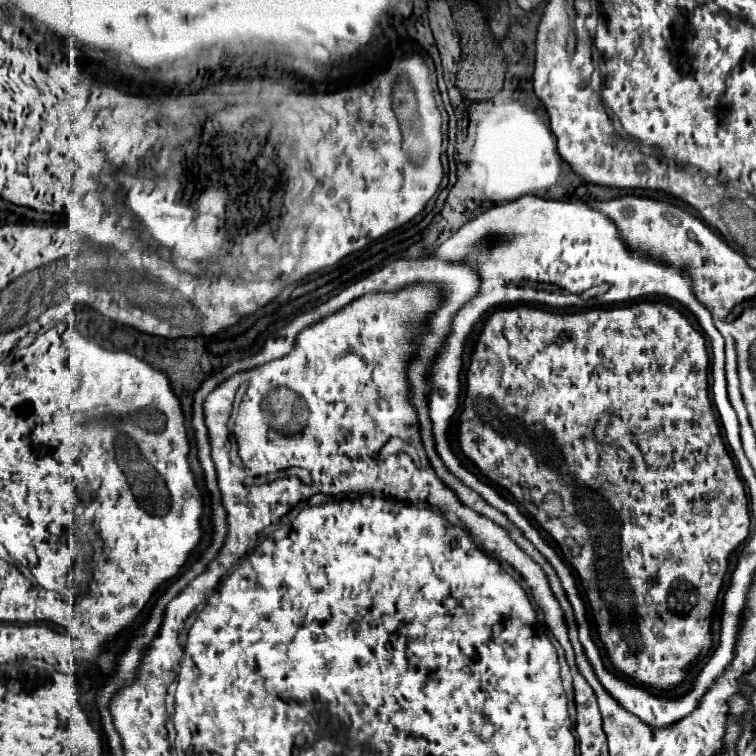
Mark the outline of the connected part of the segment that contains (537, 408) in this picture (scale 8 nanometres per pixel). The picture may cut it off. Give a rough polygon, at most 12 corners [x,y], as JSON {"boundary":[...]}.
{"boundary":[[663,302],[483,324],[463,454],[617,670],[711,648],[743,482]]}

